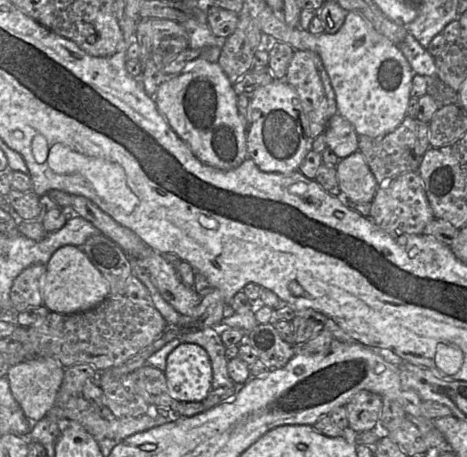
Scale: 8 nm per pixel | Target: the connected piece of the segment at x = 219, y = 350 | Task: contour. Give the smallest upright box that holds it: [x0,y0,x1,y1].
[178,327,239,390]

